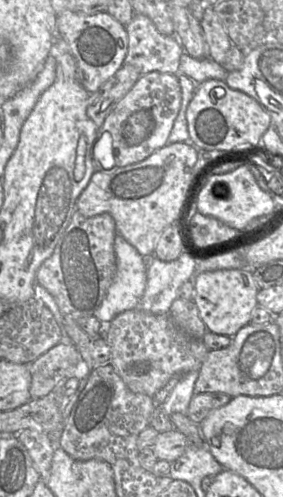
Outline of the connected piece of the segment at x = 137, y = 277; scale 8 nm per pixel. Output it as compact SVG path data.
M120 234L114 239L116 273L94 315L103 324L118 314L139 307L147 282L147 259Z

